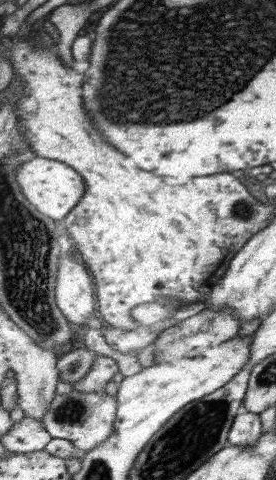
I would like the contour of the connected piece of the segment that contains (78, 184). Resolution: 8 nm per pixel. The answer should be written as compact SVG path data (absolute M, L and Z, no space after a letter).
M35 158L35 162L25 162L27 166L21 166L19 170L19 183L26 197L43 214L47 214L53 220L64 220L69 212L81 202L85 196L85 178L79 174L75 168L69 166L66 162L59 160L49 160L49 158Z

